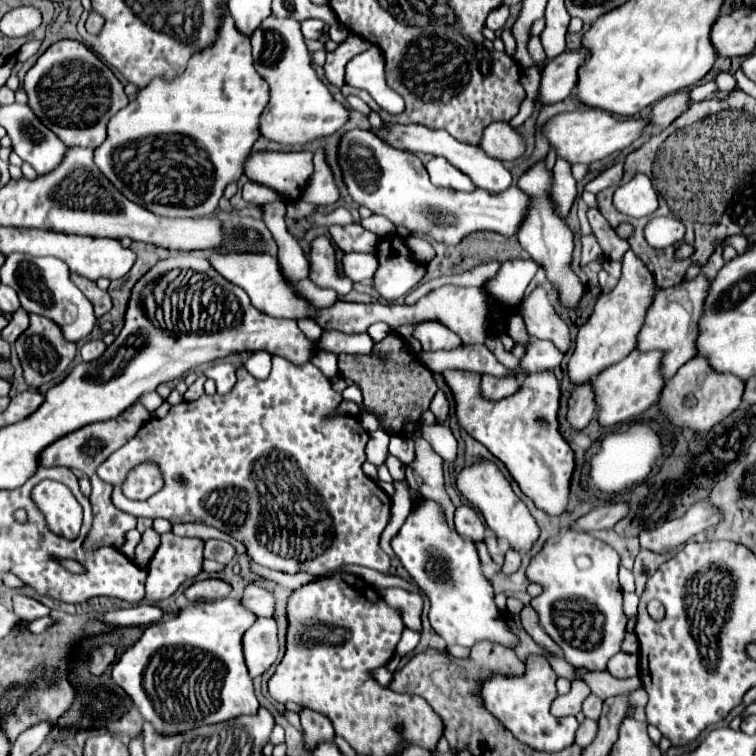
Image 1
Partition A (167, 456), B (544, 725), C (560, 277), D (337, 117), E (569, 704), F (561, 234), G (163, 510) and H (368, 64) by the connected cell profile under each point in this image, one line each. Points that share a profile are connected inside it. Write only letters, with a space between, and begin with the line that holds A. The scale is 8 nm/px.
A G
B
C F
D
E
H

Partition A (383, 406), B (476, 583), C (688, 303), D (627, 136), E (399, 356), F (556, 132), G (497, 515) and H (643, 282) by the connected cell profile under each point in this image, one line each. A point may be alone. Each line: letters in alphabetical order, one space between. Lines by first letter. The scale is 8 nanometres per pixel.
A E
B
C
D F
G
H

